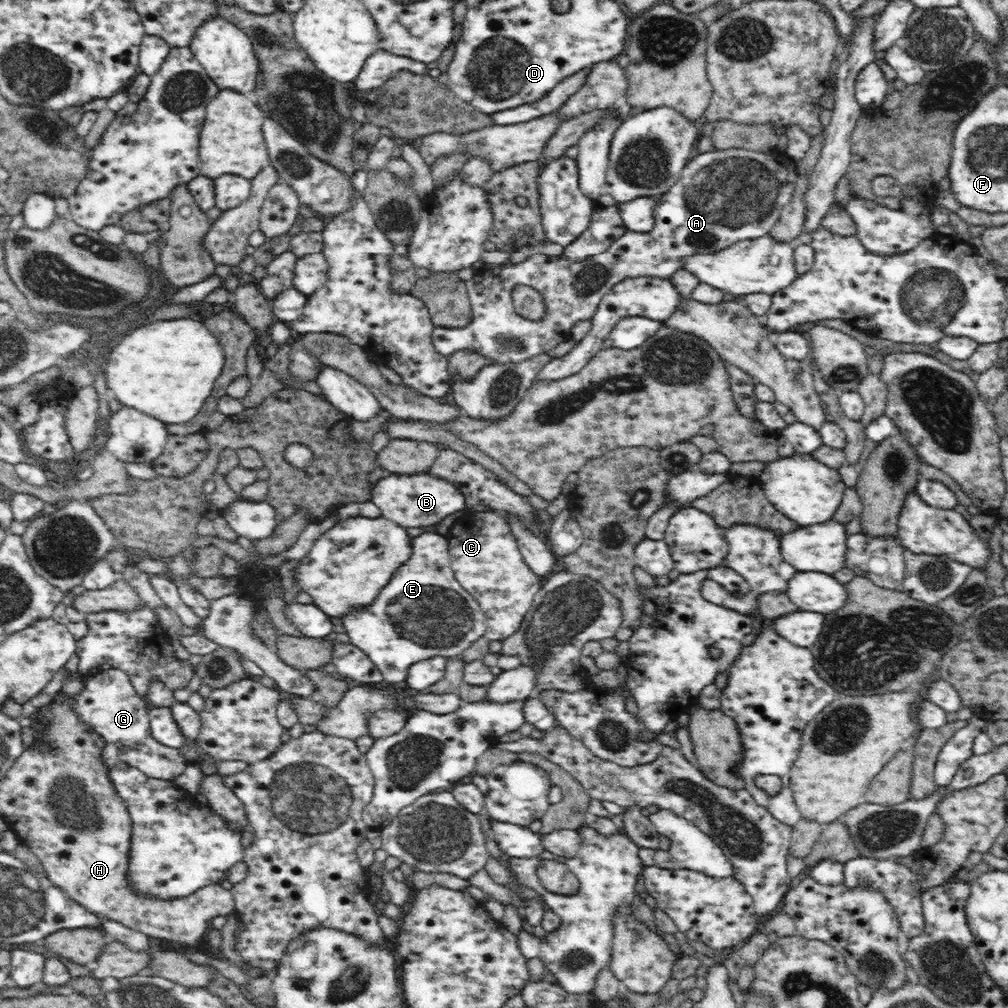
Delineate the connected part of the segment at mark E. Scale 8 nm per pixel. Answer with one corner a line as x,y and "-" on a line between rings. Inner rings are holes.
424,532
412,541
412,556
406,565
400,565
388,586
384,586
380,596
366,606
362,612
350,612
342,617
344,632
348,634
352,645
358,646
376,668
383,674
384,680
392,685
404,685
410,668
428,658
458,657
475,640
484,635
487,629
484,611
476,599
460,585
455,571
451,569
449,543
446,536
434,532

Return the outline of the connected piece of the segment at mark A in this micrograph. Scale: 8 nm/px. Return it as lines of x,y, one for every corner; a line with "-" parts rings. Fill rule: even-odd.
746,149
712,150
696,155
682,170
682,177
670,187
654,206
652,230
645,233
626,231
617,238
602,254
587,258
586,261
569,261
564,255
548,256
538,252
520,263
493,265
490,270
475,272
474,276
464,281
470,302
473,320
465,327
435,326
432,342
435,349
444,356
460,350
471,350
485,356
493,363
522,362
552,350
558,343
571,336
574,324
591,320
599,301
608,294
611,286
625,278
638,275
655,275
668,278
683,268
683,258
695,254
712,254
728,249
737,242
752,240
769,234
770,229
779,221
781,208
786,206
793,195
796,183
795,162
784,153
760,153
-
526,285
535,288
545,304
546,316
535,322
526,320
515,312
511,294
516,287

